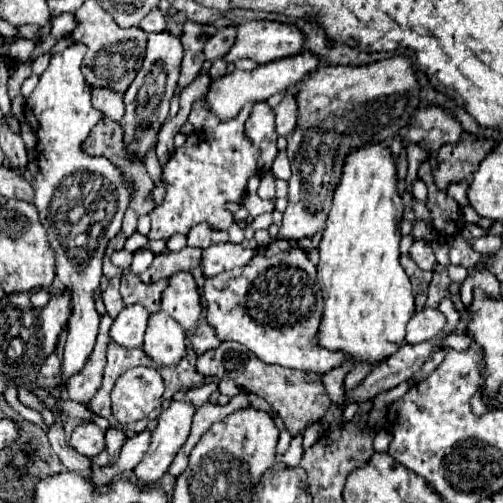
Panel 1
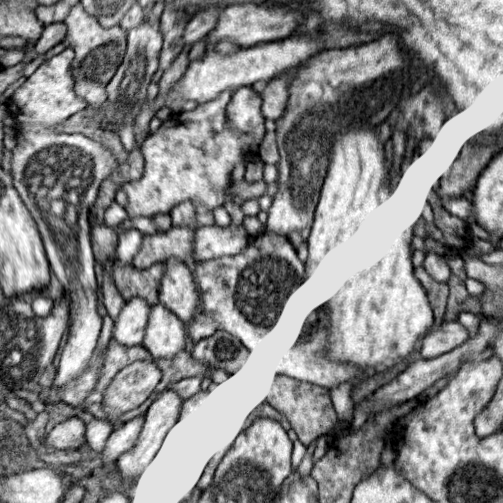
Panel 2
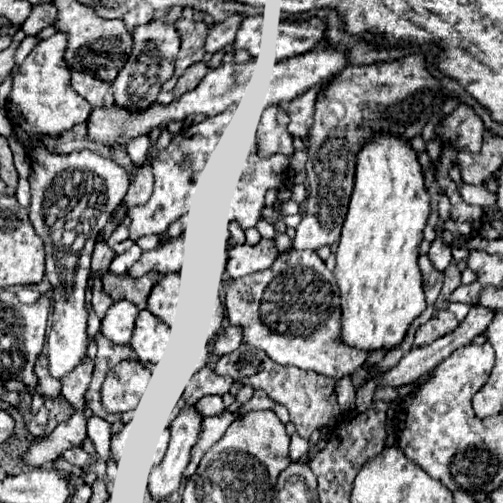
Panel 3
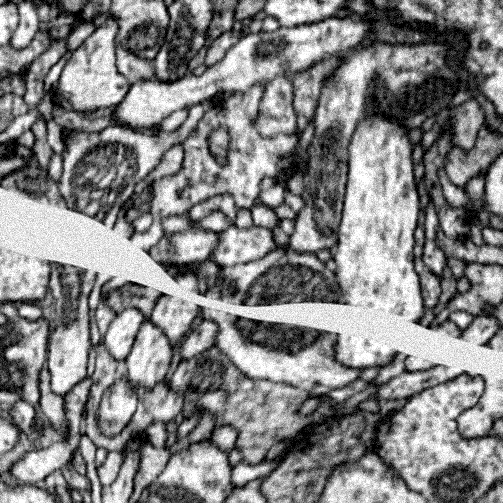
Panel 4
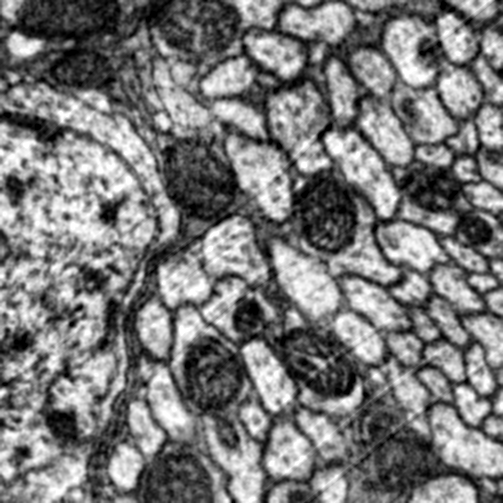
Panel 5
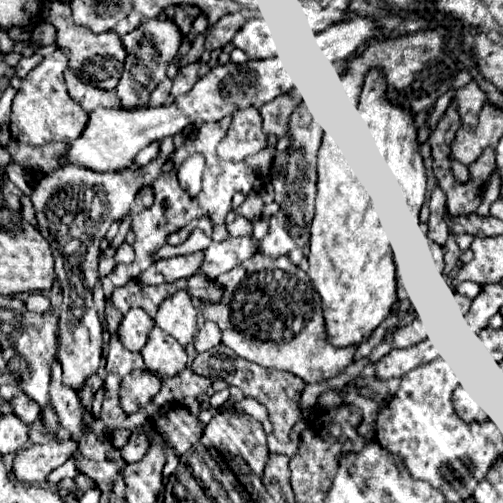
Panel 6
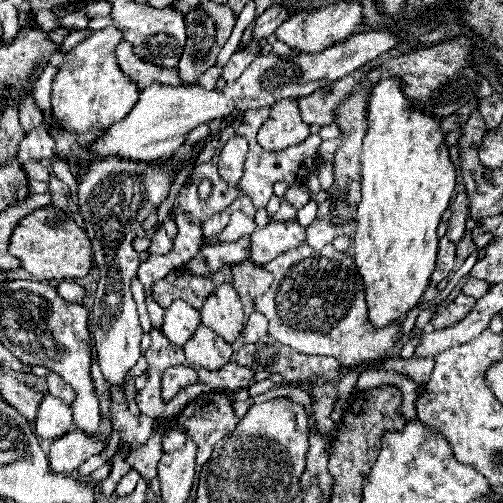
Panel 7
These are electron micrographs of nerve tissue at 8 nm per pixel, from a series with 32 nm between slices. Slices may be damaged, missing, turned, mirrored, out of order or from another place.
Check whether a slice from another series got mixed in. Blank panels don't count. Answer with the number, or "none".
5

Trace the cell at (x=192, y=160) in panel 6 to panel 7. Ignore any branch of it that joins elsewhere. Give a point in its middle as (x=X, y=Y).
(x=230, y=165)

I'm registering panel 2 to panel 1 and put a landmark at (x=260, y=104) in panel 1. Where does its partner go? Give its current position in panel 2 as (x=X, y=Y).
(x=244, y=89)

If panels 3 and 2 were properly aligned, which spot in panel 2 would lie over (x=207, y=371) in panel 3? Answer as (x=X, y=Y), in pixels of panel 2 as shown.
(x=187, y=355)

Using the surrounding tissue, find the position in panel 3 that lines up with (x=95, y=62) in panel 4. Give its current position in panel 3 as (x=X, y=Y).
(x=47, y=75)

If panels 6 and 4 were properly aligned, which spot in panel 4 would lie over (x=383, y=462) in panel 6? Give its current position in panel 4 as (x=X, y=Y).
(x=380, y=468)

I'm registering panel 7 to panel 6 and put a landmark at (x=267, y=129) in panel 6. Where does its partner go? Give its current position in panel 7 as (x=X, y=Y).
(x=307, y=120)

